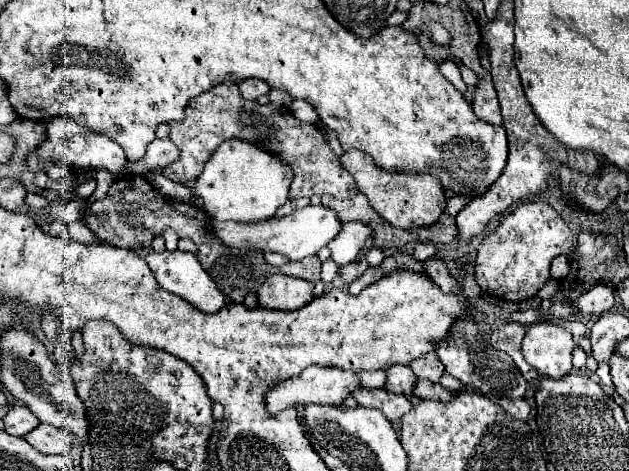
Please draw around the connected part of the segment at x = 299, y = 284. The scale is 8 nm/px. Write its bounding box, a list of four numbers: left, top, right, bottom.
[258,274,312,310]

